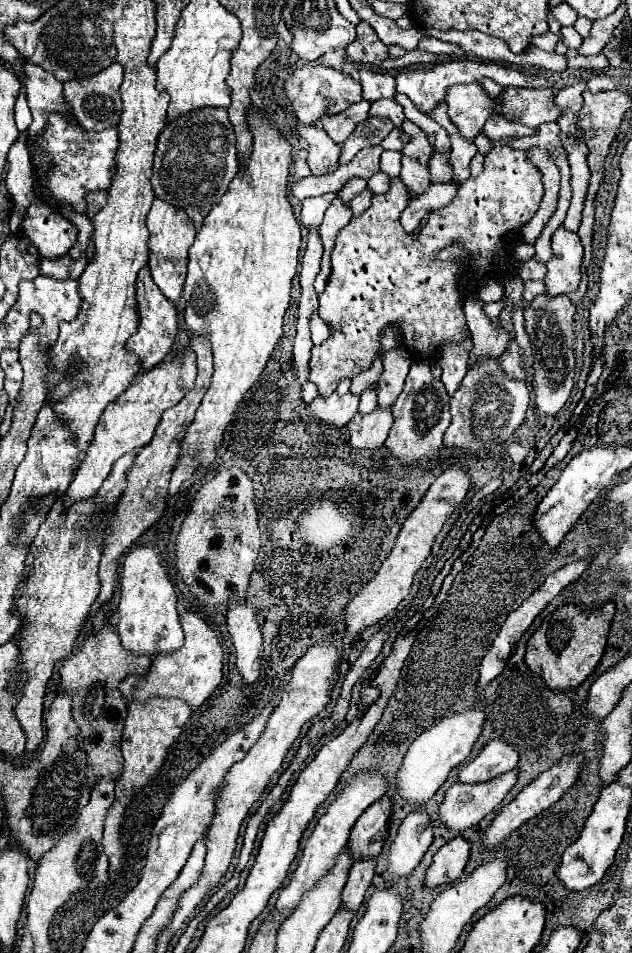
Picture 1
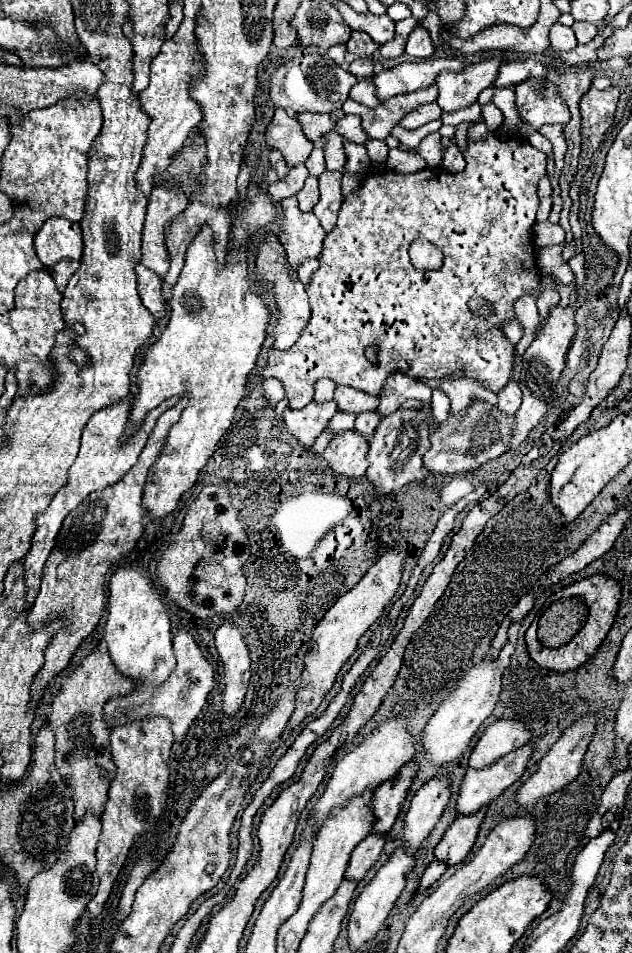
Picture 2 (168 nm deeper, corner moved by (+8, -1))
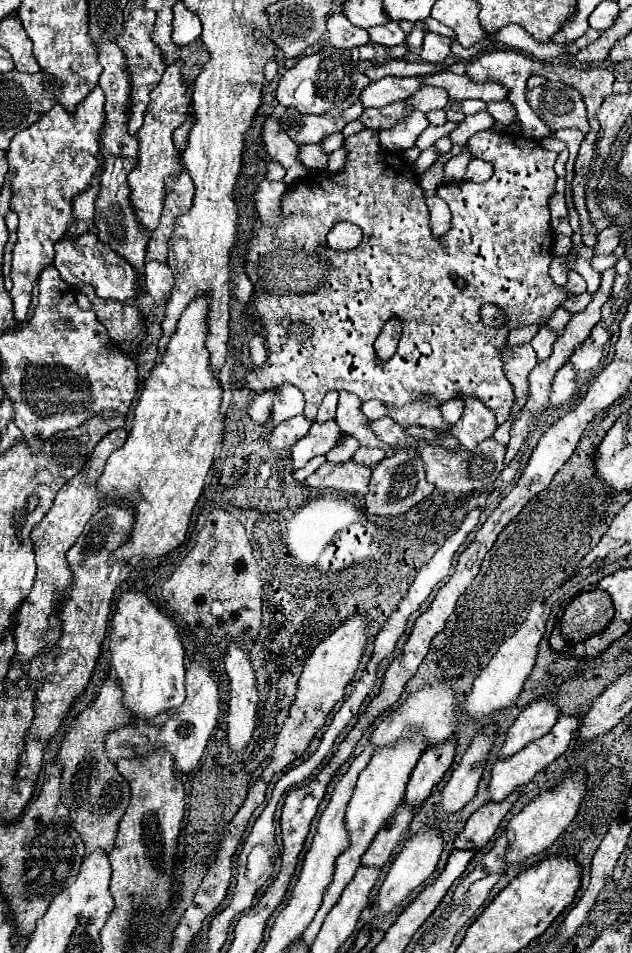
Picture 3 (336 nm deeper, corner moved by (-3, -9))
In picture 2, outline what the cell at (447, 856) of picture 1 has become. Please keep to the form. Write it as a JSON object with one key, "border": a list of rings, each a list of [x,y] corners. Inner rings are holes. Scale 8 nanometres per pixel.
{"border":[[[483,806],[479,812],[473,812],[467,816],[459,814],[455,818],[455,822],[447,828],[441,842],[437,844],[435,858],[447,860],[449,866],[463,862],[463,858],[469,854],[469,850],[475,844],[475,838],[477,838],[481,822],[485,818],[485,812],[487,812],[487,806]]]}

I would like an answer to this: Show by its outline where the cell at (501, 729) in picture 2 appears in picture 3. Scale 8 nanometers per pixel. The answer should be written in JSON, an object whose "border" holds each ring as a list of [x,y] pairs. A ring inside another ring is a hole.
{"border":[[[550,700],[532,702],[508,728],[502,750],[498,752],[498,760],[506,760],[512,754],[520,752],[524,746],[528,746],[530,742],[546,736],[556,724],[556,720],[558,708]]]}

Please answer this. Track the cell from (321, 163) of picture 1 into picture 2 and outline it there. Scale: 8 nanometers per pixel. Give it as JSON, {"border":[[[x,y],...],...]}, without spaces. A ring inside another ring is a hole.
{"border":[[[275,108],[273,120],[265,130],[265,140],[273,150],[279,150],[287,166],[305,162],[313,150],[313,142],[305,138],[297,118],[291,118],[283,108]]]}

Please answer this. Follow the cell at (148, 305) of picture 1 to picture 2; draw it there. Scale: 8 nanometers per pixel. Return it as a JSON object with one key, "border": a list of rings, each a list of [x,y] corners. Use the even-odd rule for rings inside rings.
{"border":[[[137,264],[137,284],[139,284],[139,294],[145,308],[149,308],[149,312],[155,318],[165,316],[165,306],[163,306],[163,296],[161,296],[163,282],[155,276],[155,272],[151,272],[147,266]]]}

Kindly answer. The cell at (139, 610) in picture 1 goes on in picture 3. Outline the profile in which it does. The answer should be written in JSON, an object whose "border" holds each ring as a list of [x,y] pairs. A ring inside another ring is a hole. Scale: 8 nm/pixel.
{"border":[[[126,592],[120,596],[112,618],[110,654],[120,688],[124,690],[124,704],[138,718],[152,718],[184,702],[184,648],[176,624],[142,592]]]}

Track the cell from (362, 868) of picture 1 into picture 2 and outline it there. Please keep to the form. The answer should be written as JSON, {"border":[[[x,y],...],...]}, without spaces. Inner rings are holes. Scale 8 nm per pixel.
{"border":[[[371,832],[367,838],[363,838],[357,844],[357,848],[351,852],[351,862],[347,866],[345,878],[355,882],[361,880],[367,874],[367,870],[379,860],[385,840],[387,840],[387,834],[379,834],[379,832]]]}

